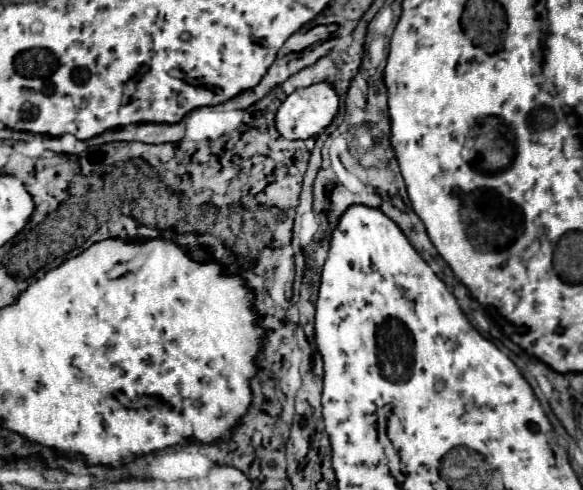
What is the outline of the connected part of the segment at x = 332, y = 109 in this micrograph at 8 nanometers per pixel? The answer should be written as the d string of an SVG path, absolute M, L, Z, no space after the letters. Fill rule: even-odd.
M315 83L305 89L295 89L279 107L275 115L275 127L281 137L285 139L309 139L317 133L321 133L337 115L339 109L339 97L327 83Z

